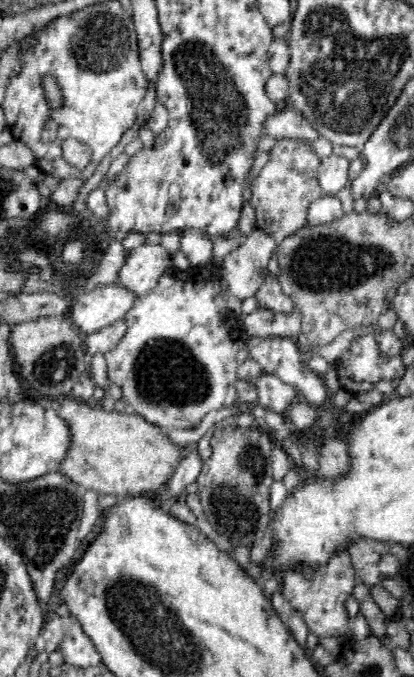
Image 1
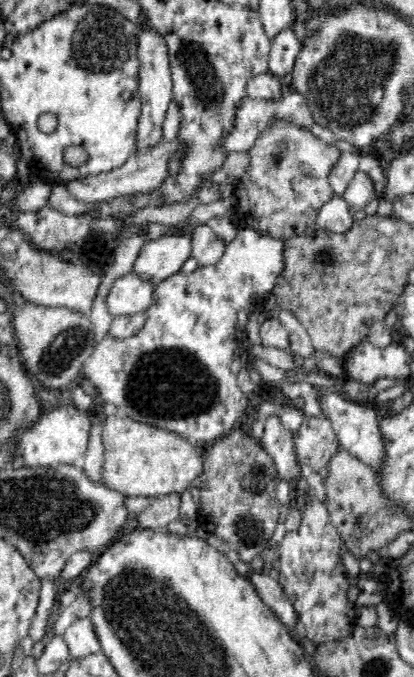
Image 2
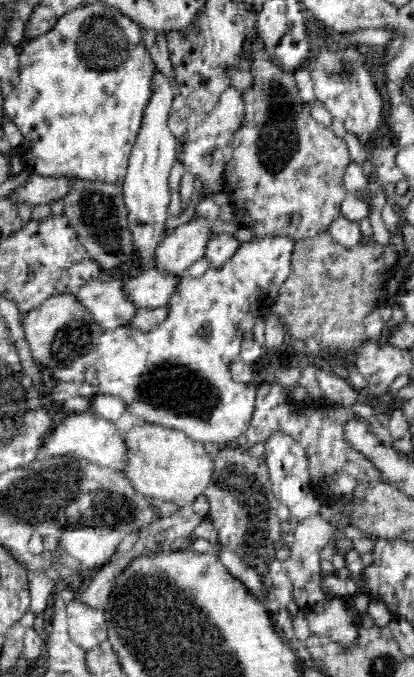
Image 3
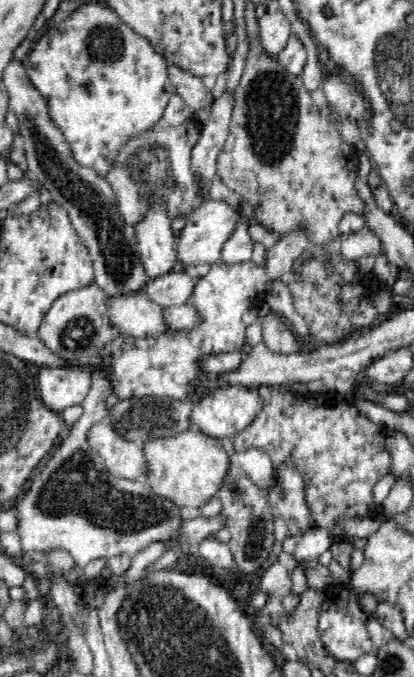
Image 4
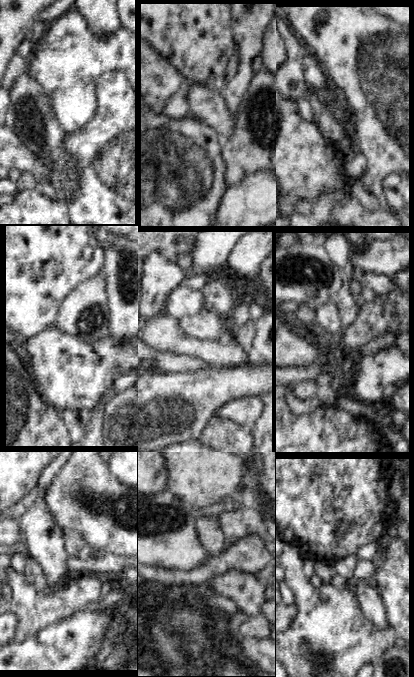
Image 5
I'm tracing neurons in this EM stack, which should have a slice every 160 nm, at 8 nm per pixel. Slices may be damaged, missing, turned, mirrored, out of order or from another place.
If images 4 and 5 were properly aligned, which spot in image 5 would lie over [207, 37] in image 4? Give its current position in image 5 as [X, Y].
[210, 40]

